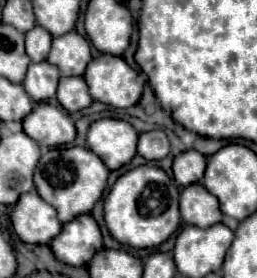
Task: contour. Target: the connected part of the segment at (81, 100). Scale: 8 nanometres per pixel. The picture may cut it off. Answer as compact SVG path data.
M61 77L57 99L69 113L81 111L93 103L83 77Z

